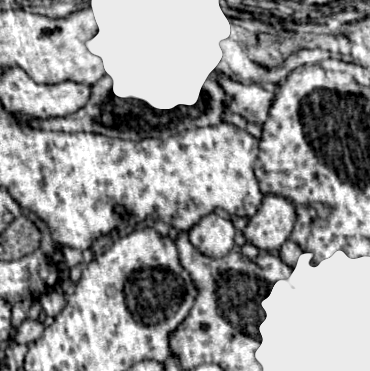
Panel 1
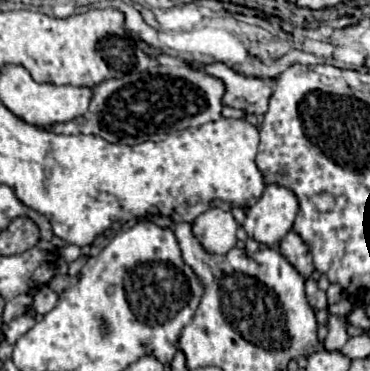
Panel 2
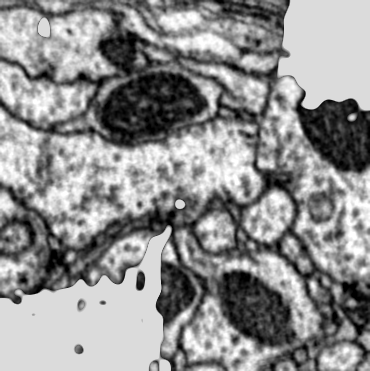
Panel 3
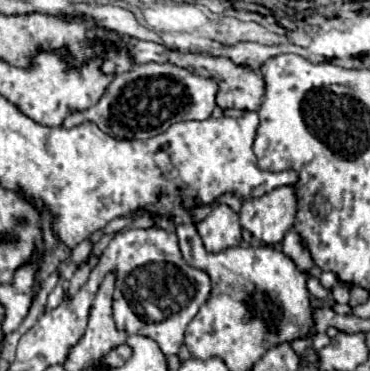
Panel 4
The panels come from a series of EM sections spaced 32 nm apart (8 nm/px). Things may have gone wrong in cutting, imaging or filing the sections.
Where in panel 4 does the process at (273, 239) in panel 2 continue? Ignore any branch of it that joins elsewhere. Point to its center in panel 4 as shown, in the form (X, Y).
(267, 218)

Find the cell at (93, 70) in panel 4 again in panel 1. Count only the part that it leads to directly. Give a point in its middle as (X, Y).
(20, 95)

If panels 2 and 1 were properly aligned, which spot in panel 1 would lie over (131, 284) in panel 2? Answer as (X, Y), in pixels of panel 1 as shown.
(130, 287)

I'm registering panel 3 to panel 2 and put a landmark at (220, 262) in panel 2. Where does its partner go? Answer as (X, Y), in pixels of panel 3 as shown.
(218, 263)

